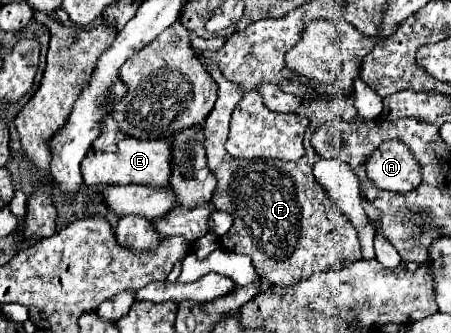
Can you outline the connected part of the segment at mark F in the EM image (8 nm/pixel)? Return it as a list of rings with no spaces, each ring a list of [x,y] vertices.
[[[210,69],[210,75],[218,83],[218,101],[204,121],[208,167],[218,179],[212,205],[234,217],[234,225],[230,233],[220,237],[220,245],[228,251],[250,255],[256,273],[272,285],[292,285],[316,271],[342,269],[362,259],[356,229],[312,173],[312,165],[320,157],[310,143],[304,145],[306,157],[288,163],[280,159],[246,161],[228,155],[224,149],[226,129],[242,91],[226,81],[218,69]]]

